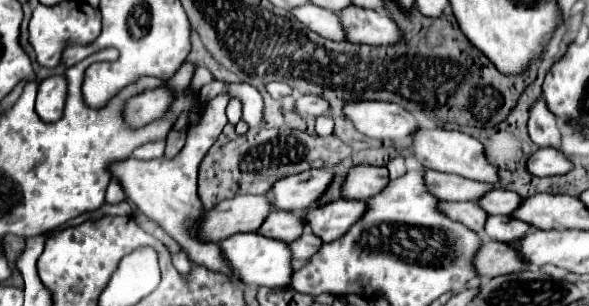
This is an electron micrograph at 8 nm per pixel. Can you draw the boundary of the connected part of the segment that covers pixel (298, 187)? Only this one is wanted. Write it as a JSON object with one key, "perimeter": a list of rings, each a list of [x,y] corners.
{"perimeter":[[[310,169],[286,179],[280,179],[276,187],[272,187],[274,207],[284,211],[304,213],[308,205],[314,205],[324,191],[330,187],[334,173],[328,169]]]}

